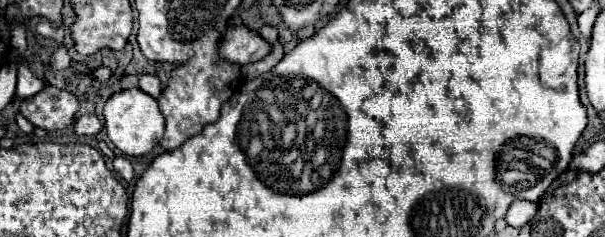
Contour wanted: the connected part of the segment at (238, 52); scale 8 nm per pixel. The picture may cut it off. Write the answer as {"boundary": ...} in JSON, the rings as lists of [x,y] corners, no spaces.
{"boundary":[[[247,26],[229,30],[219,50],[221,58],[231,60],[241,66],[263,60],[269,52],[271,52],[271,44],[265,38],[261,38],[259,32],[253,32]]]}

